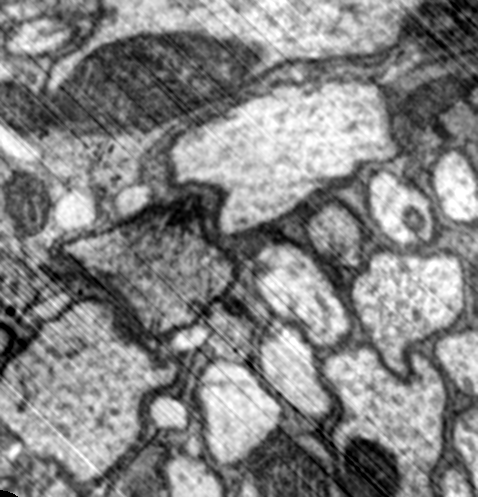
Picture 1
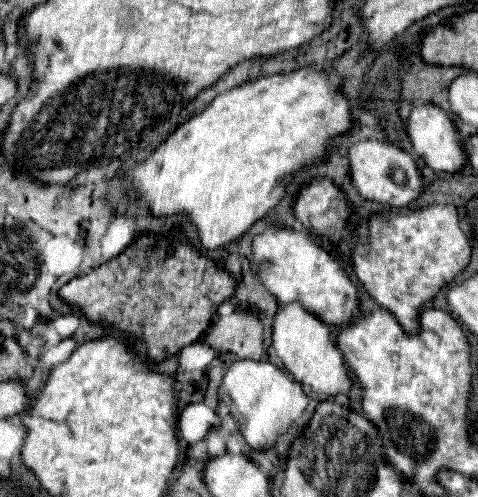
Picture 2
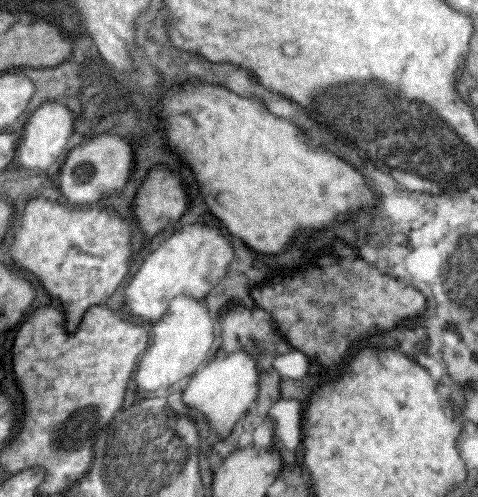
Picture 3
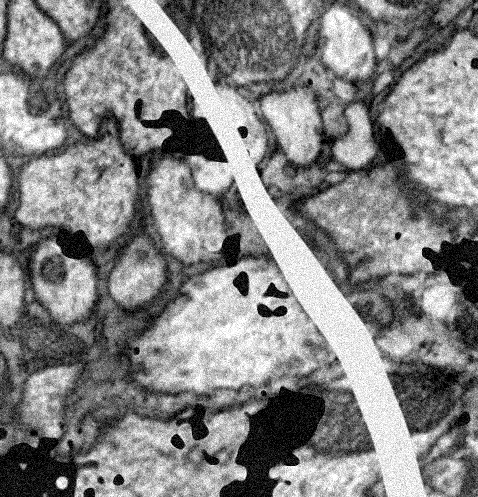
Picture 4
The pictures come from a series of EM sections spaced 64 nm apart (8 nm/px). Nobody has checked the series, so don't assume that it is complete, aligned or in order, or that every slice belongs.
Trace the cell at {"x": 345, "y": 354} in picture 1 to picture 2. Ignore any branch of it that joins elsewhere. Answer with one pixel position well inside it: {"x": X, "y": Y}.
{"x": 415, "y": 387}

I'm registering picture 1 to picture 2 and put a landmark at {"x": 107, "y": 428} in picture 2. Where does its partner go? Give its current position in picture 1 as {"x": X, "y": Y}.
{"x": 72, "y": 396}

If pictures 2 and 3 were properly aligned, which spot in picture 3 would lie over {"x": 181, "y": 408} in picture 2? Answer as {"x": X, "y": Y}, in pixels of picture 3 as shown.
{"x": 296, "y": 408}

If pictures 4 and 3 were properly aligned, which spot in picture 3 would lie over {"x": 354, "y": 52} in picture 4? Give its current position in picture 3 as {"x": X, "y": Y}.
{"x": 259, "y": 467}

